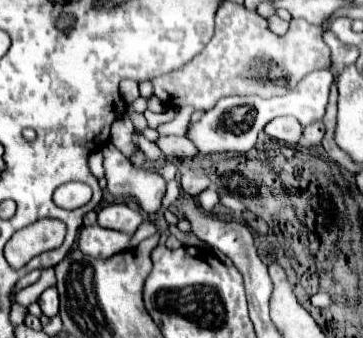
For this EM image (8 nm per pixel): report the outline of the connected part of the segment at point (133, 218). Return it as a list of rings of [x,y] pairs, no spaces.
[[[113,203],[99,211],[97,223],[105,229],[115,229],[121,233],[135,233],[137,227],[143,223],[143,213],[133,211],[125,203]]]

